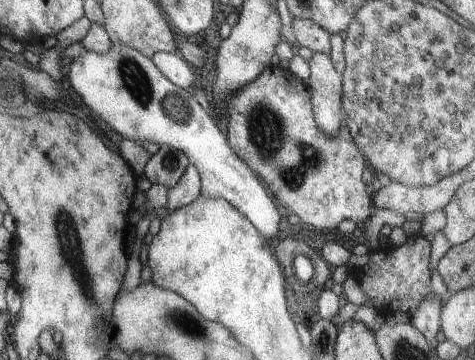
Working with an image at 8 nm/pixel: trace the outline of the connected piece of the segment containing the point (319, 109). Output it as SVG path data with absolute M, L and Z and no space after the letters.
M314 52L309 65L307 86L313 96L315 120L327 135L335 136L341 125L341 75L327 53Z

